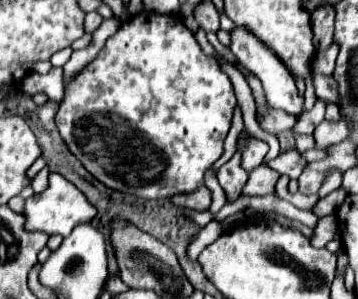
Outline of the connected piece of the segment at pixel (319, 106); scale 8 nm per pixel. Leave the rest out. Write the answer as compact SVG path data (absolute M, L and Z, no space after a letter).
M317 100L309 112L305 112L301 118L297 118L297 122L293 126L293 134L313 134L313 130L317 128L317 124L323 118L325 118L325 102Z

